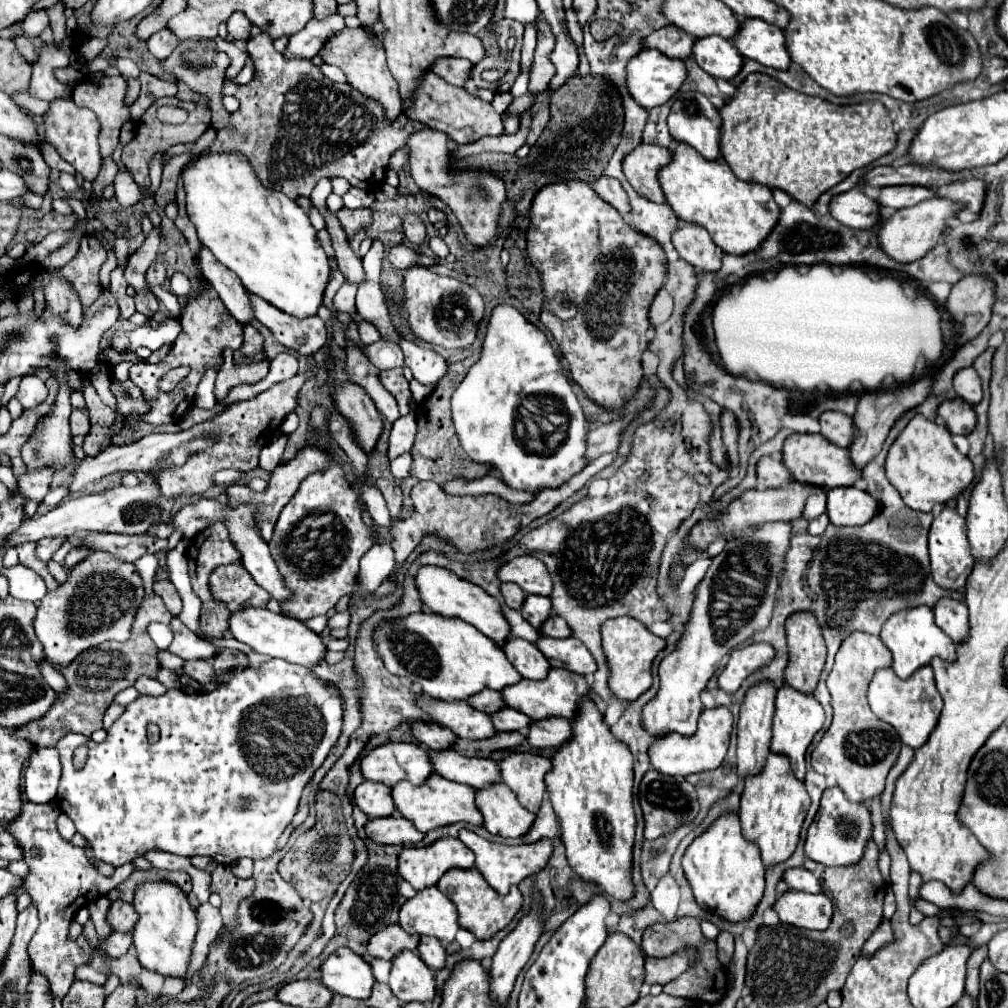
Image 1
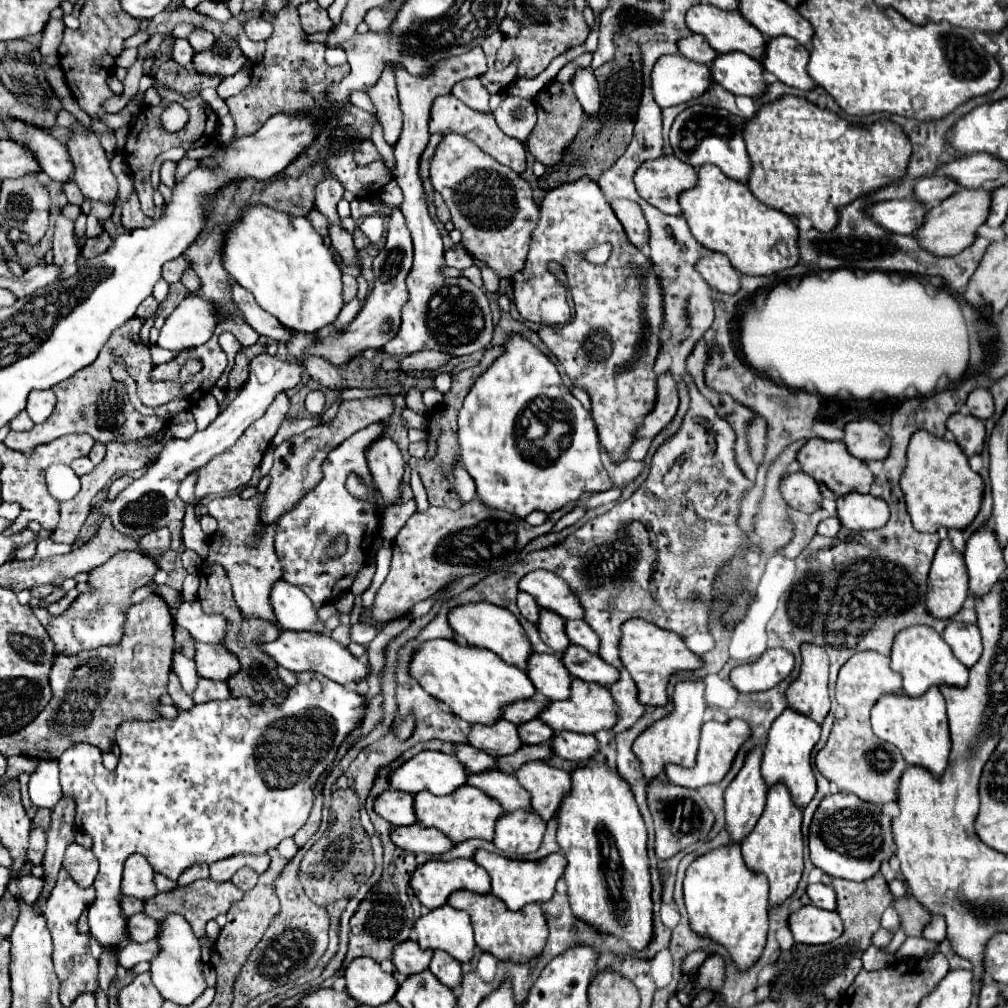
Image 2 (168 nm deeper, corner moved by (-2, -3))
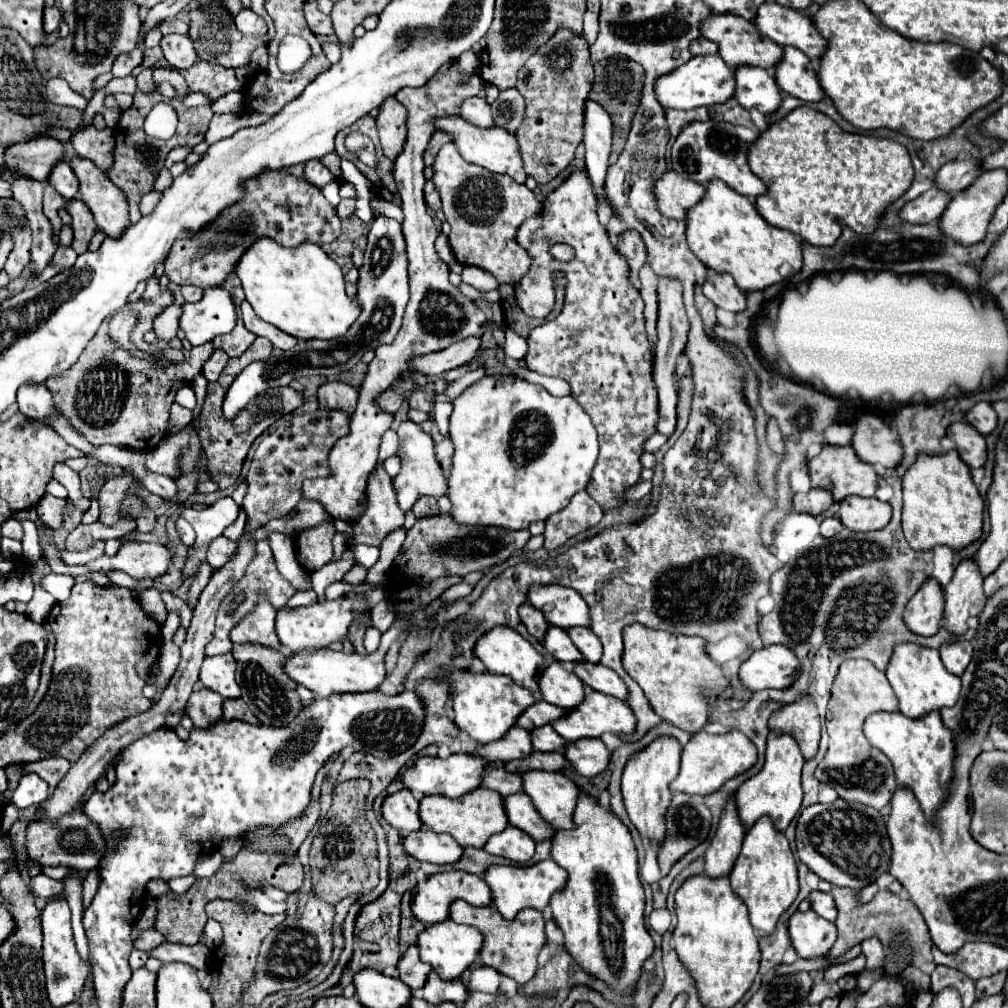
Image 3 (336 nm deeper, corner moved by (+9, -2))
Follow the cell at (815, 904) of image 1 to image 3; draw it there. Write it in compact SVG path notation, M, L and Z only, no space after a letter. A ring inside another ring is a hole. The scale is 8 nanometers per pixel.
M813 909L793 913L787 921L789 937L799 957L821 957L837 939L835 923L819 917Z

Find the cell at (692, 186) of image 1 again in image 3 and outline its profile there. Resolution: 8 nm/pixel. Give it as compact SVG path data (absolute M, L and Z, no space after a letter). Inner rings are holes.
M711 179L705 187L705 195L703 199L687 209L687 243L691 247L691 251L699 257L699 261L705 267L711 267L715 271L725 271L731 273L731 277L735 279L735 283L741 287L741 291L753 291L753 289L765 289L777 281L781 281L781 265L789 265L793 271L801 269L801 243L799 237L769 225L755 209L753 201L745 195L739 195L737 191L729 189L725 183L721 183L719 179Z

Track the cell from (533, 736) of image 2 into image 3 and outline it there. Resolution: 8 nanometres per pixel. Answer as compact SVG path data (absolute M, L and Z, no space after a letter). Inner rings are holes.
M541 725L537 729L531 729L531 743L537 751L561 751L567 741L555 733L551 725Z

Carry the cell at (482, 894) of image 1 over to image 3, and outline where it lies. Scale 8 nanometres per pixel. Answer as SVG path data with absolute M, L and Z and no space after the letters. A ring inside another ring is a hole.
M461 899L453 901L451 919L455 923L465 923L471 927L481 929L483 933L483 947L479 951L479 963L497 969L499 973L515 979L517 983L527 983L537 971L537 955L545 943L545 919L541 911L535 909L521 909L513 921L503 919L493 907L473 907Z

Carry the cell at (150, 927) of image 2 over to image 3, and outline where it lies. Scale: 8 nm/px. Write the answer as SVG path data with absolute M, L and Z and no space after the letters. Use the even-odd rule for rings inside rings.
M147 929L147 931L139 931L139 937L133 941L133 945L141 951L149 951L149 949L153 949L153 945L159 945L161 941L165 941L165 937L161 937L161 933L157 933L155 929Z

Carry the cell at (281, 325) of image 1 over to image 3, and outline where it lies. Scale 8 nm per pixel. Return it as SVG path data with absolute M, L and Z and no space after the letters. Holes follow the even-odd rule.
M333 381L333 383L323 383L319 387L319 391L317 391L317 397L319 397L321 407L343 409L343 411L353 413L359 391L355 387L351 387L351 385L347 385L347 383Z

